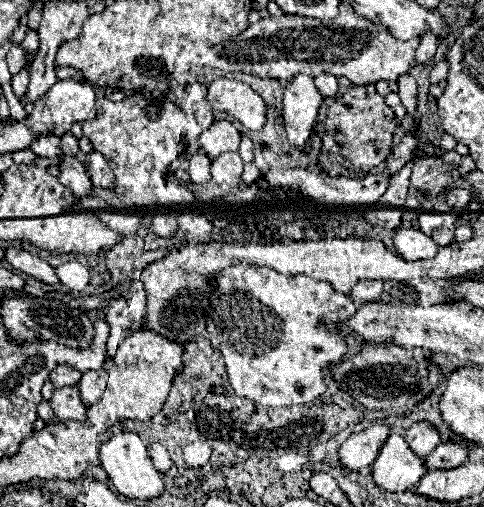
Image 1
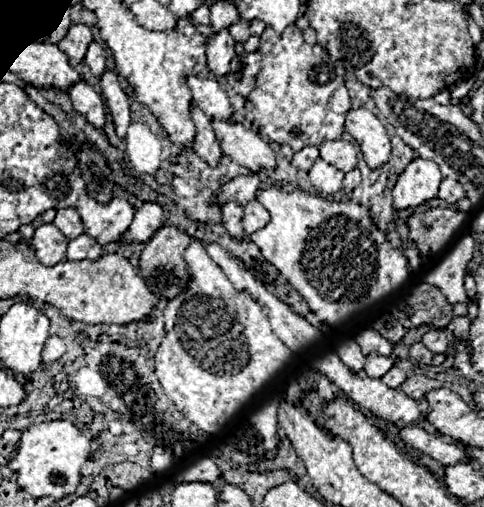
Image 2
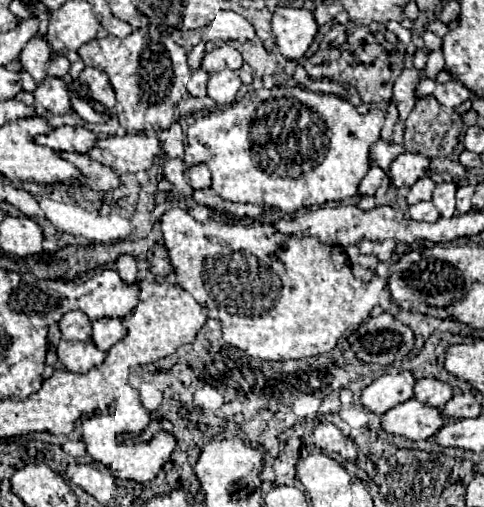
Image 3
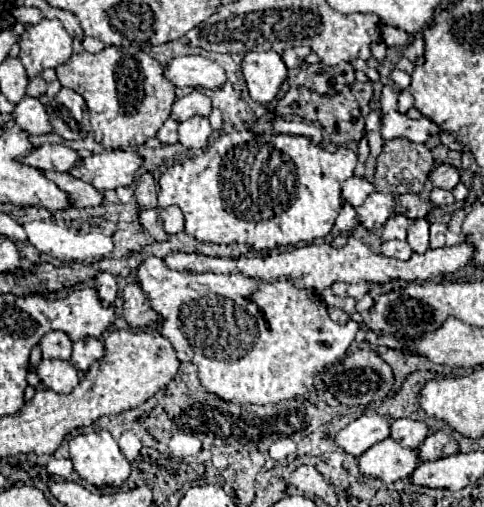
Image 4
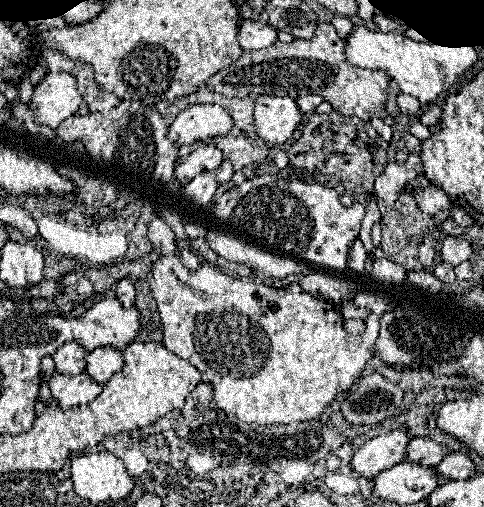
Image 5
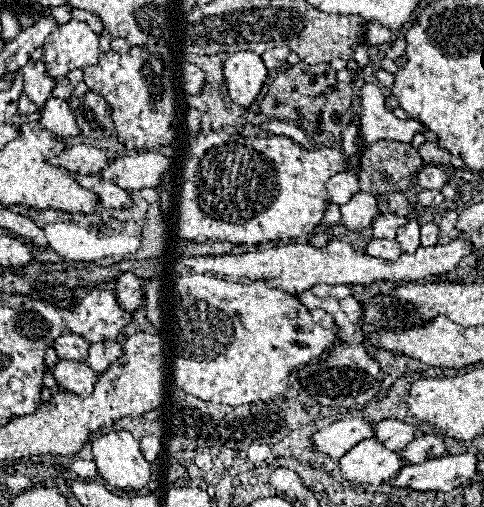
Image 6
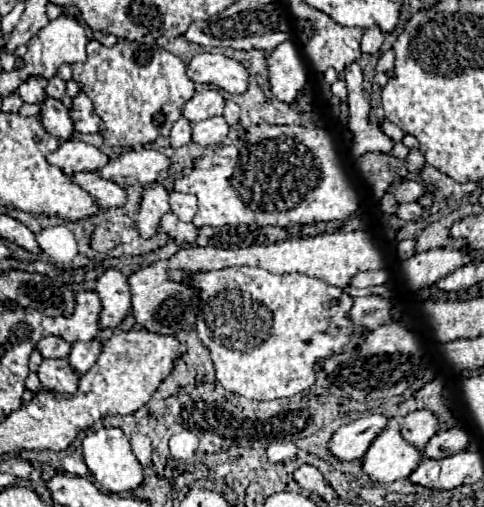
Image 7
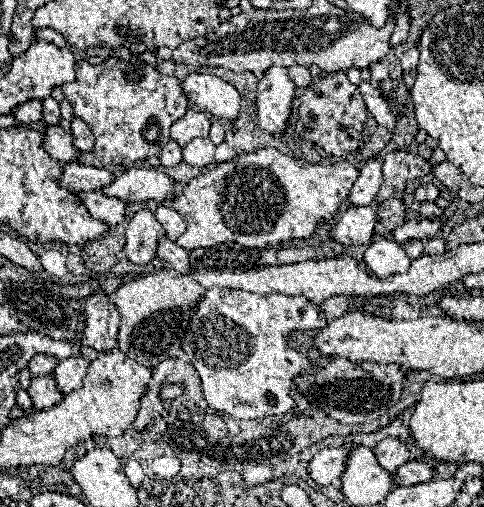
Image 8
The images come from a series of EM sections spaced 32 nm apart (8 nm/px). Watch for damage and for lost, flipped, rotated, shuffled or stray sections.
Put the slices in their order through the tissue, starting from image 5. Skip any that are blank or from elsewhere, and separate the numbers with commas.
5, 3, 4, 6, 2, 7, 1, 8

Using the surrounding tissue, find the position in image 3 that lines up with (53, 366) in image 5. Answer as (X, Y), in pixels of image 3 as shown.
(61, 331)

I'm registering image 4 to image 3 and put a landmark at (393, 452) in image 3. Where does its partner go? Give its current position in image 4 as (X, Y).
(375, 491)

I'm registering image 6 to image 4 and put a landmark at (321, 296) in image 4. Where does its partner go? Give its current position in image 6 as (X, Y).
(302, 296)

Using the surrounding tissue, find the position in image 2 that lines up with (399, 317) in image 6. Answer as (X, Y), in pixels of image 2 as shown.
(319, 420)

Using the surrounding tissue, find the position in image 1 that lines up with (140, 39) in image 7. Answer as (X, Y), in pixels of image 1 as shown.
(148, 93)

